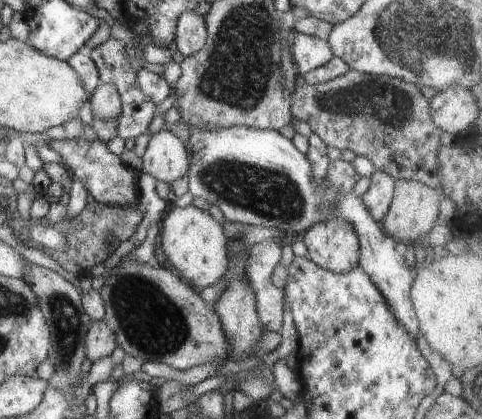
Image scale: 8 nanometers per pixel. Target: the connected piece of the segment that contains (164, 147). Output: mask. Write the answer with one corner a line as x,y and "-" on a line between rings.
160,130
151,134
141,156
141,171
157,181
165,181
171,188
173,181
186,175
190,162
189,152
174,133

